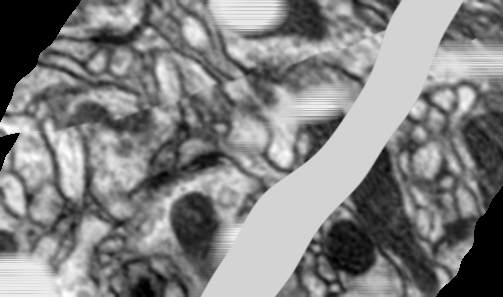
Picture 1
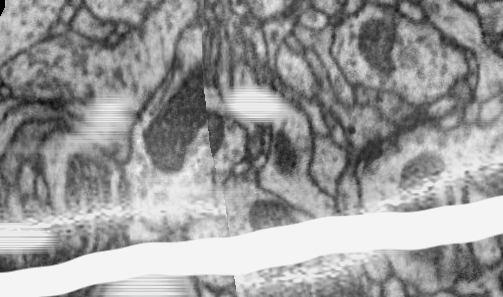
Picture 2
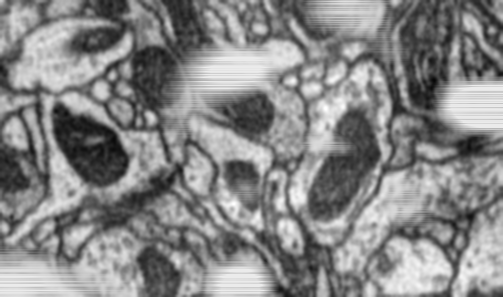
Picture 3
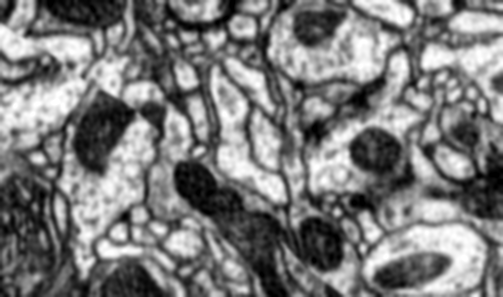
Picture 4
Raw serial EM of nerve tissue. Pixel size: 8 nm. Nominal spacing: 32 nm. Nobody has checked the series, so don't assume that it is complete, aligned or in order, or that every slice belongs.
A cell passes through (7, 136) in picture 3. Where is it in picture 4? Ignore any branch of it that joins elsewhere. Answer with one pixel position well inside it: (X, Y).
(451, 164)

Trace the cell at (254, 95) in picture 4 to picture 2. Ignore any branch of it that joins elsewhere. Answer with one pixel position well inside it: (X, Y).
(294, 70)

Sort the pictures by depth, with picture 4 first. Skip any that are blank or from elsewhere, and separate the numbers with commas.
4, 1, 2, 3

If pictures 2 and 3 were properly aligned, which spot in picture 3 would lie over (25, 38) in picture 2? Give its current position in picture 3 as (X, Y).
(501, 209)

